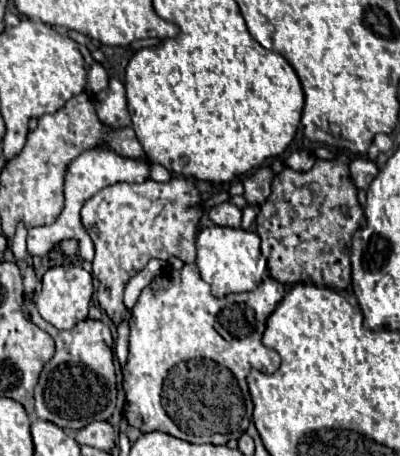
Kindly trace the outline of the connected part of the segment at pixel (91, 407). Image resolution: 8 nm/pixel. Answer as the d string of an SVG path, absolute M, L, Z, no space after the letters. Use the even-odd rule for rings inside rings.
M36 310L30 312L30 320L46 330L54 342L56 352L52 360L42 368L38 384L34 388L36 408L34 414L40 420L58 424L60 428L78 430L90 422L106 422L116 412L116 370L114 370L114 340L110 328L100 320L82 320L70 330L56 330Z

